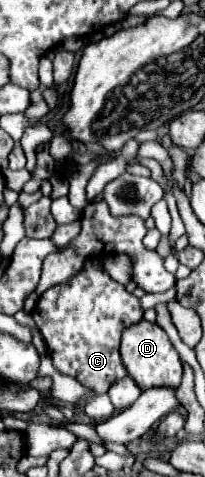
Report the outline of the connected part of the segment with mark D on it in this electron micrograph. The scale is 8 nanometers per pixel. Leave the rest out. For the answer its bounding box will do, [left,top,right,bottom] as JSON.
[121,321,181,391]

